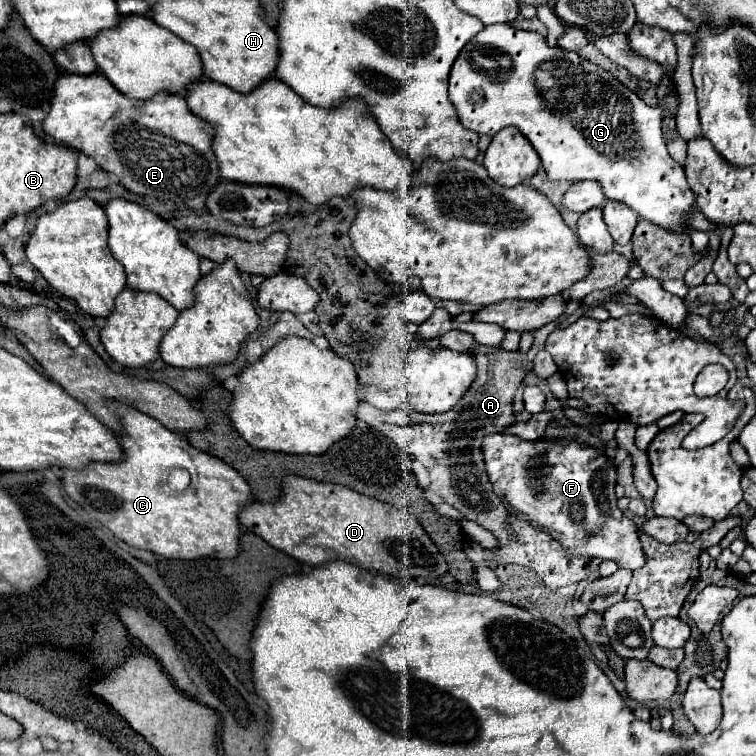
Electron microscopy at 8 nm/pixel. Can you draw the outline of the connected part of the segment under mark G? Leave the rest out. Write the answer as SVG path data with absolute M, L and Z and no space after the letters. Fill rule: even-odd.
M493 24L493 26L485 26L475 38L471 38L465 48L461 50L461 54L457 56L453 68L451 68L451 76L449 76L449 98L451 102L455 104L457 108L457 114L459 114L459 120L461 124L467 128L467 130L473 130L477 134L497 134L501 128L507 128L507 126L515 126L519 128L527 138L529 142L533 144L533 148L537 150L541 162L543 162L543 168L547 172L547 176L551 180L595 180L599 182L605 198L609 200L619 200L619 202L625 202L629 208L633 208L641 218L645 220L651 220L653 224L661 226L661 228L667 228L671 232L677 232L677 234L689 234L685 230L685 220L687 220L687 214L689 210L693 208L695 204L695 194L693 190L689 188L687 184L687 178L685 178L685 170L683 166L679 166L667 152L667 146L663 142L663 136L661 136L661 108L651 108L647 106L635 92L631 92L627 86L623 86L619 80L613 78L611 72L603 70L601 66L589 62L589 60L583 60L577 52L565 52L561 50L559 46L553 46L549 48L547 40L539 34L539 32L529 32L529 30L519 30L519 28L513 28L511 24Z

